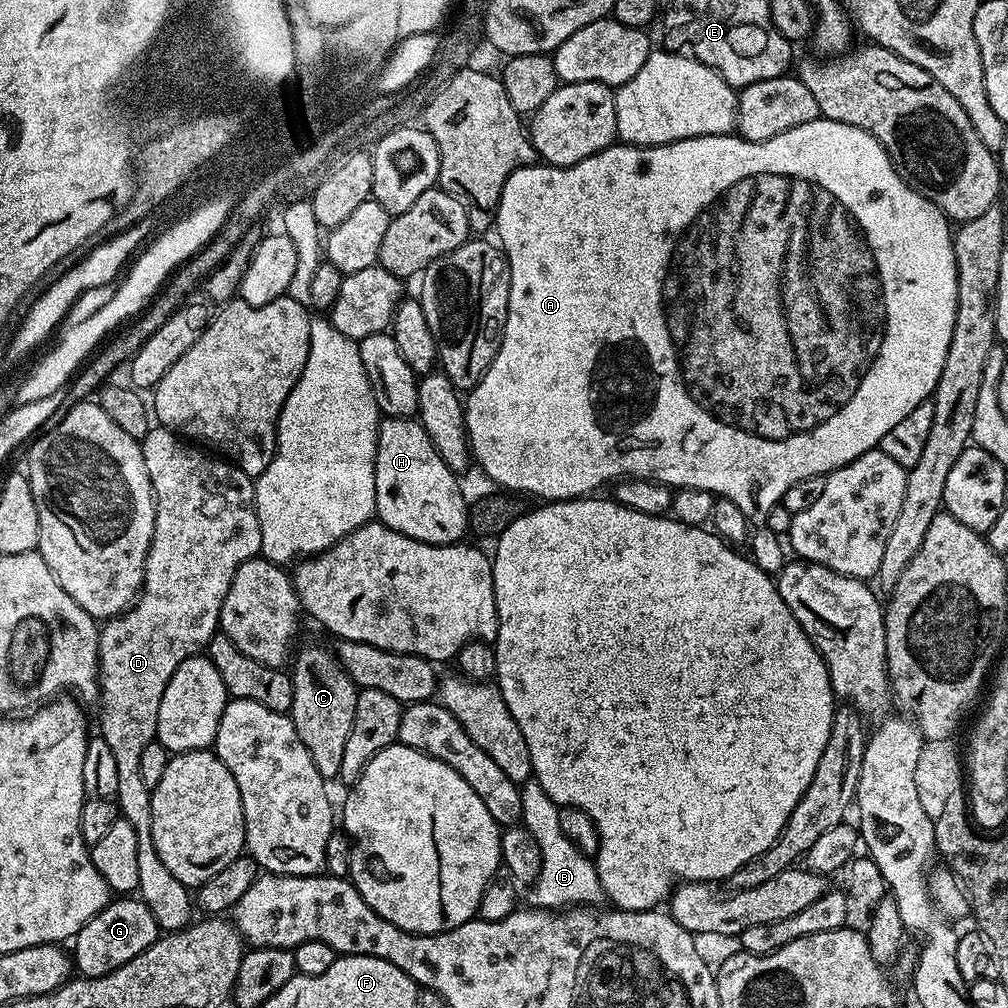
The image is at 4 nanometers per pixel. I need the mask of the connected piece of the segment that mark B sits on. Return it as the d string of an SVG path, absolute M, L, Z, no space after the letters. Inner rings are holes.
M533 778L520 785L520 797L522 826L530 834L534 834L538 850L542 850L542 870L530 886L531 903L537 908L549 910L599 905L605 899L605 895L593 857L584 856L582 850L577 850L570 838L562 834L558 823L558 805L552 801L550 794L546 794L546 790L542 790L542 786Z

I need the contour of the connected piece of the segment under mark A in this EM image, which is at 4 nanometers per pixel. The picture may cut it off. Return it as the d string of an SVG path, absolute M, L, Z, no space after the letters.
M817 118L814 122L794 126L762 142L750 142L738 134L725 134L686 138L678 142L651 146L637 146L631 142L620 143L613 142L606 150L590 158L582 158L582 162L571 164L568 168L557 168L543 162L519 168L514 170L514 174L510 174L510 178L506 178L506 186L502 186L502 194L494 217L494 232L500 235L498 244L508 258L510 270L508 317L504 337L498 346L498 354L494 354L494 362L490 362L486 374L470 389L463 401L464 425L468 431L471 459L475 467L477 464L494 483L501 484L504 487L501 489L505 493L519 494L524 498L537 496L537 501L540 502L588 498L599 493L596 491L603 484L611 485L621 478L631 478L654 480L672 490L693 488L699 492L710 492L721 500L734 502L734 506L738 506L738 510L746 514L749 522L767 521L772 507L783 501L786 490L790 490L794 482L802 482L802 478L811 476L824 476L844 464L849 464L854 458L873 451L880 445L882 438L886 438L887 432L894 430L894 426L898 426L898 422L902 422L902 418L910 414L910 410L925 403L936 391L942 366L946 366L946 350L950 350L950 338L954 335L954 318L958 314L958 270L952 245L953 225L944 212L938 210L938 206L934 206L934 202L918 194L918 190L909 186L898 174L898 170L894 170L878 138L874 138L858 126L846 126L846 122Z

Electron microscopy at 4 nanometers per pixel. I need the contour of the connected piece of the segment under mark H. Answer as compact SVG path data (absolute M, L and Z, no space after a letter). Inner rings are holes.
M389 416L381 419L376 439L374 490L379 523L427 544L459 544L469 531L469 501L464 501L457 473L442 462L430 434L419 419Z

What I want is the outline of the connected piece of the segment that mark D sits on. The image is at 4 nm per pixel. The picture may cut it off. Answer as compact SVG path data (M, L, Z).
M159 426L149 427L144 439L140 441L140 449L142 450L142 458L146 458L146 474L150 474L152 497L156 499L154 534L150 542L150 550L146 554L144 587L136 603L133 604L127 612L114 616L111 620L103 621L102 627L100 628L100 641L98 642L98 658L100 659L100 695L98 697L98 705L100 704L100 728L98 728L98 732L99 735L103 736L106 746L110 746L110 751L114 754L118 765L118 790L114 797L114 803L122 819L126 822L130 822L130 826L134 826L134 835L138 838L138 886L136 887L138 899L148 907L150 914L154 914L154 922L157 926L165 933L170 933L181 932L182 929L187 928L189 924L193 923L194 915L192 916L192 912L194 913L194 900L190 895L189 885L178 882L178 878L174 878L174 874L170 874L170 870L166 870L162 858L158 858L158 850L154 850L152 793L150 789L143 784L142 774L138 766L142 759L142 750L146 750L146 746L150 746L156 740L158 706L162 702L162 694L166 694L166 682L170 682L170 678L174 678L174 670L178 670L178 666L182 666L182 662L186 662L186 658L201 655L201 653L207 649L209 640L217 635L220 626L220 611L222 610L222 602L226 598L226 590L230 590L230 582L234 582L234 574L238 574L238 566L242 566L242 562L246 562L247 560L255 560L261 555L260 543L262 542L262 530L258 526L256 485L253 477L246 475L243 470L236 467L235 464L223 458L217 458L215 455L193 446L187 439L177 436L176 433L171 432L168 428L161 428Z

